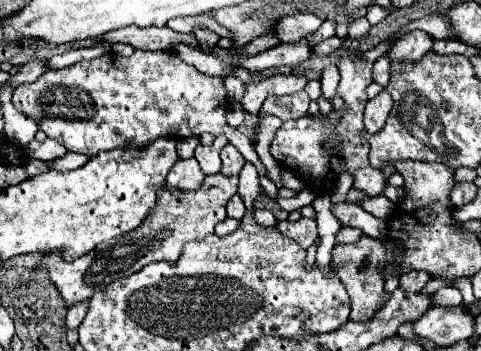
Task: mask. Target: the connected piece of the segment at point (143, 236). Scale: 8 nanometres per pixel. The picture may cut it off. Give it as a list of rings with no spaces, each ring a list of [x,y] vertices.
[[[221,173],[207,175],[199,189],[193,191],[167,191],[161,189],[157,195],[155,207],[149,211],[149,215],[141,221],[141,225],[117,239],[99,243],[93,251],[87,255],[67,263],[61,259],[61,255],[45,255],[43,265],[49,269],[49,275],[53,283],[57,285],[61,297],[67,301],[67,305],[89,301],[95,293],[95,289],[103,289],[109,283],[113,283],[119,277],[127,277],[139,269],[143,269],[149,263],[155,261],[177,261],[183,245],[187,241],[201,241],[203,237],[211,235],[215,225],[227,219],[225,207],[227,201],[237,193],[239,177],[225,177]]]

